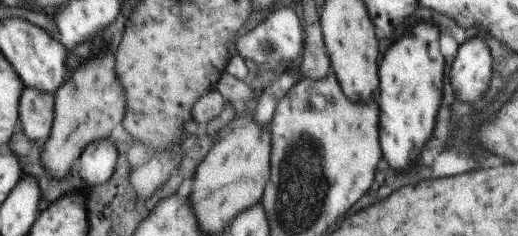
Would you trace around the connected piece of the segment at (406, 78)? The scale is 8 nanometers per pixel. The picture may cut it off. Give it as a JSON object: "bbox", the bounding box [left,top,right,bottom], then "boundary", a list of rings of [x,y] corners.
{"bbox":[375,23,443,169],"boundary":[[[416,23],[406,34],[382,55],[380,92],[375,98],[381,105],[381,149],[385,149],[385,163],[393,169],[405,169],[419,155],[433,133],[441,101],[443,57],[437,51],[437,29],[429,23]]]}

